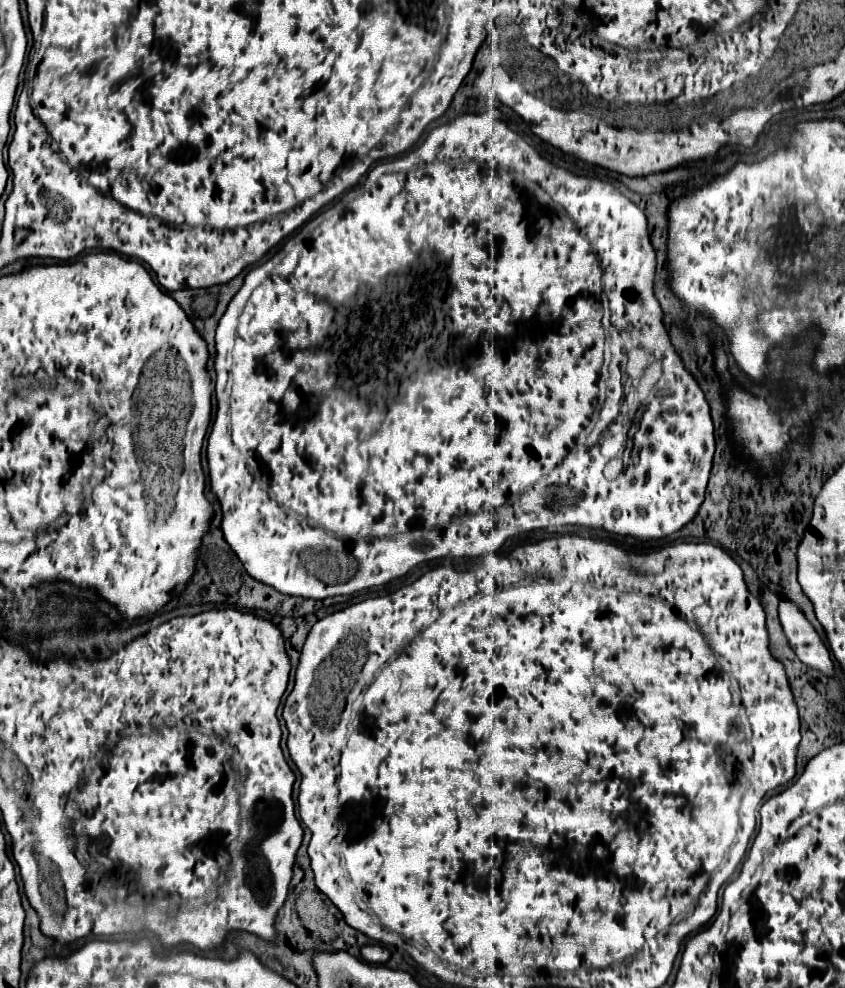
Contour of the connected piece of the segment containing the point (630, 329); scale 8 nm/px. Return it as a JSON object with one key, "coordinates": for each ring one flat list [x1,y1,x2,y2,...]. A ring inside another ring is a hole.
{"coordinates":[[482,113,482,115,458,115,458,117,456,117,456,119,454,119,454,121,450,121,450,123,446,123,446,125,440,125,440,127,436,127,436,129,432,129,432,131,430,131,430,133,428,133,428,135,426,135,426,139,424,139,424,141,422,141,422,143,420,143,420,145,418,145,418,147,414,147,414,149,412,149,412,151,408,151,408,153,406,153,406,155,402,155,402,157,396,157,396,159,390,159,390,161,384,161,384,163,378,163,378,165,376,165,376,167,374,167,374,169,372,169,372,171,370,171,370,173,368,173,368,177,366,177,366,181,364,181,364,183,362,183,362,185,358,185,358,187,354,187,354,189,350,189,350,191,348,191,348,193,344,193,344,195,342,195,342,197,340,197,340,199,338,199,338,201,336,201,336,203,334,203,334,205,330,205,330,207,328,207,328,209,324,209,324,211,320,211,320,213,318,213,318,215,316,215,316,217,314,217,314,219,310,219,310,221,308,221,308,223,306,223,306,225,304,225,304,227,302,227,302,229,300,229,300,231,296,231,296,233,294,233,294,235,292,235,292,237,290,237,290,239,288,239,288,243,286,243,286,245,284,245,284,247,282,247,282,251,280,251,280,253,276,253,276,255,274,255,274,257,272,257,272,259,270,259,270,261,268,261,268,263,264,263,264,265,260,265,260,267,254,267,254,269,252,269,252,271,250,271,250,273,248,273,248,275,246,275,246,277,244,277,244,285,242,285,242,289,240,289,240,291,238,291,238,293,237,293,237,294,236,294,236,297,234,297,234,299,232,299,232,301,230,301,230,305,228,305,228,309,226,309,226,313,224,313,224,315,222,315,222,319,220,319,220,323,218,323,218,329,216,329,216,351,218,351,218,355,216,355,216,365,214,365,214,367,216,367,216,375,218,375,218,379,216,379,216,399,218,399,218,413,216,413,216,421,214,421,214,427,212,427,212,433,210,433,210,439,208,439,208,455,206,455,206,457,208,457,208,469,210,469,210,485,212,485,212,491,214,491,214,493,216,493,216,495,218,495,218,501,220,501,220,505,222,505,222,513,224,513,224,517,222,517,222,531,224,531,224,537,226,537,226,541,228,541,228,545,230,545,230,547,232,547,232,551,234,551,234,553,236,553,236,555,238,555,238,559,240,559,240,561,242,561,242,565,244,565,244,569,246,569,246,571,248,571,248,573,250,573,250,575,252,575,252,577,254,577,254,579,258,579,258,581,260,581,260,583,266,583,266,585,270,585,270,587,274,587,274,589,276,589,276,591,280,591,280,593,288,593,288,595,296,595,296,597,308,597,308,599,326,599,326,597,336,597,336,595,350,595,350,593,356,593,356,591,362,591,362,589,364,589,364,575,366,575,366,589,368,589,368,587,378,587,378,585,386,585,386,583,388,583,388,581,392,581,392,579,398,579,398,577,402,577,402,575,406,575,406,573,408,573,408,571,410,571,410,569,412,569,412,567,414,567,414,565,418,565,418,563,422,563,422,561,430,561,430,559,442,559,442,557,470,557,470,559,472,559,472,557,480,557,480,555,488,555,488,553,494,553,494,551,498,551,498,549,500,549,500,545,502,545,502,543,504,543,504,541,506,541,506,539,508,539,508,537,514,537,514,535,518,535,518,533,524,533,524,531,540,531,540,529,548,529,548,527,566,527,566,525,580,525,580,527,590,527,590,529,606,529,606,531,610,531,610,533,616,533,616,535,622,535,622,537,634,537,634,539,638,539,638,541,658,541,658,539,664,539,664,537,668,537,668,535,672,535,672,533,674,533,674,531,678,531,678,529,682,529,682,527,684,527,684,525,686,525,686,523,690,523,690,521,692,521,692,519,694,519,694,515,696,515,696,513,698,513,698,509,700,509,700,505,702,505,702,503,704,503,704,495,706,495,706,485,708,485,708,477,710,477,710,469,712,469,712,457,714,457,714,425,712,425,712,417,710,417,710,407,708,407,708,403,706,403,706,399,704,399,704,393,702,393,702,389,700,389,700,387,698,387,698,383,696,383,696,381,694,381,694,377,692,377,692,375,690,375,690,373,688,373,688,371,686,371,686,369,684,369,684,367,682,367,682,363,680,363,680,359,678,359,678,355,676,355,676,353,674,353,674,351,672,351,672,345,670,345,670,341,668,341,668,335,666,335,666,331,664,331,664,325,662,325,662,309,660,309,660,305,658,305,658,301,656,301,656,297,654,297,654,291,652,291,652,285,654,285,654,269,656,269,656,255,654,255,654,247,652,247,652,245,650,245,650,237,648,237,648,225,646,225,646,215,644,215,644,213,642,213,642,209,638,209,638,207,636,207,636,205,634,205,634,203,632,203,632,201,631,201,631,200,630,200,630,199,629,199,629,198,628,198,628,197,626,197,626,196,624,196,624,195,623,195,623,194,622,194,622,193,620,193,620,191,618,191,618,189,616,189,616,187,614,187,614,185,612,185,612,184,610,184,610,183,609,183,609,182,606,182,606,181,602,181,602,180,600,180,600,179,598,179,598,178,595,178,595,177,588,177,588,176,584,176,584,175,576,175,576,174,574,174,574,173,570,173,570,171,566,171,566,169,562,169,562,167,558,167,558,165,554,165,554,163,550,163,550,161,548,161,548,159,546,159,546,158,544,158,544,157,542,157,542,155,540,155,540,153,538,153,538,151,537,151,537,150,536,150,536,149,535,149,535,148,534,148,534,147,533,147,533,146,532,146,532,145,530,145,530,144,529,144,529,143,528,143,528,142,526,142,526,141,524,141,524,139,523,139,523,138,522,138,522,137,520,137,520,135,518,135,518,133,516,133,516,131,514,131,514,130,512,130,512,129,510,129,510,127,508,127,508,125,506,125,506,123,504,123,504,121,502,121,502,119,498,119,498,117,492,117,492,115,488,115,488,113],[396,275,398,275,398,287,396,287,396,297,386,297,386,293,390,293,390,289,386,289,386,287,388,287,388,285,384,285,384,297,382,297,382,291,380,291,380,287,382,287,382,285,380,285,380,283,382,283,382,281,384,281,384,279,388,279,388,277,396,277],[602,324,603,324,603,327,604,327,604,329,606,329,606,331,607,331,607,334,609,334,609,336,610,336,610,338,611,338,611,340,612,340,612,343,614,343,614,347,620,347,620,349,614,349,614,351,620,351,620,353,626,353,626,351,630,351,630,349,632,349,632,347,644,347,644,349,646,349,646,351,648,351,648,353,650,353,650,361,662,361,662,379,660,379,660,381,658,381,658,385,656,385,656,391,654,391,654,393,650,393,650,395,652,395,652,397,650,397,650,395,648,395,648,397,646,397,646,401,644,401,644,405,646,405,646,409,644,409,644,413,642,413,642,419,640,419,640,435,634,435,634,445,632,445,632,453,630,453,630,465,628,465,628,467,630,467,630,469,628,469,628,467,626,467,626,469,624,469,624,471,622,471,622,475,618,475,618,477,616,477,616,479,614,479,614,481,608,481,608,479,606,479,606,477,604,477,604,473,602,473,602,469,604,469,604,457,602,457,602,453,600,453,600,447,596,447,596,445,593,445,593,446,591,446,591,447,586,447,586,445,577,445,577,446,575,446,575,447,574,447,574,445,576,445,576,439,578,439,578,435,580,435,580,433,582,433,582,431,584,431,584,425,590,425,590,417,592,417,592,411,594,411,594,405,596,405,596,397,598,397,598,377,600,377,600,367,602,367,602,351,604,351,604,339,606,339,606,335,604,335,604,329,602,329],[386,325,392,325,392,327,394,327,394,329,392,329,392,331,390,331,390,333,388,333,388,329,386,329],[308,399,312,399,312,401,318,401,318,405,316,405,316,407,312,407,312,403,306,403,306,401,308,401],[550,489,552,489,552,493,568,493,568,491,572,491,572,495,576,495,576,497,560,497,560,495,552,495,552,501,546,501,546,499,548,499,548,493,550,493],[414,529,422,529,422,531,428,531,428,533,426,533,426,535,416,535,416,533,408,533,408,531,414,531],[330,549,346,549,346,551,348,551,348,549,352,549,352,551,350,551,350,553,352,553,352,557,354,557,354,559,356,559,356,561,316,561,316,557,310,557,310,555,320,555,320,553,326,553,326,551,330,551]]}

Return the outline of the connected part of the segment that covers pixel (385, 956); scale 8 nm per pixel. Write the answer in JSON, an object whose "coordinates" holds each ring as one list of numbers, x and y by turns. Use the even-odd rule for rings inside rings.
{"coordinates":[[364,945,362,947,362,959,366,959,368,963,384,965,390,959,390,949,384,945]]}

